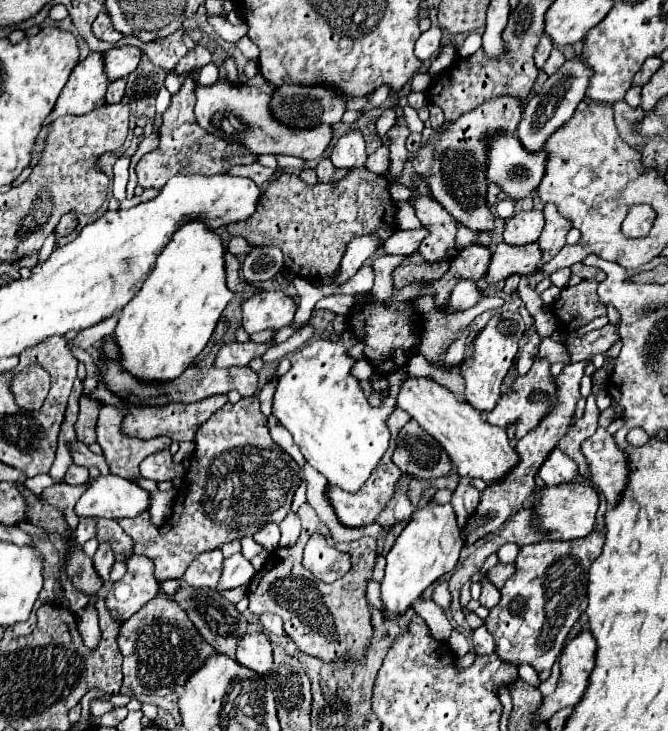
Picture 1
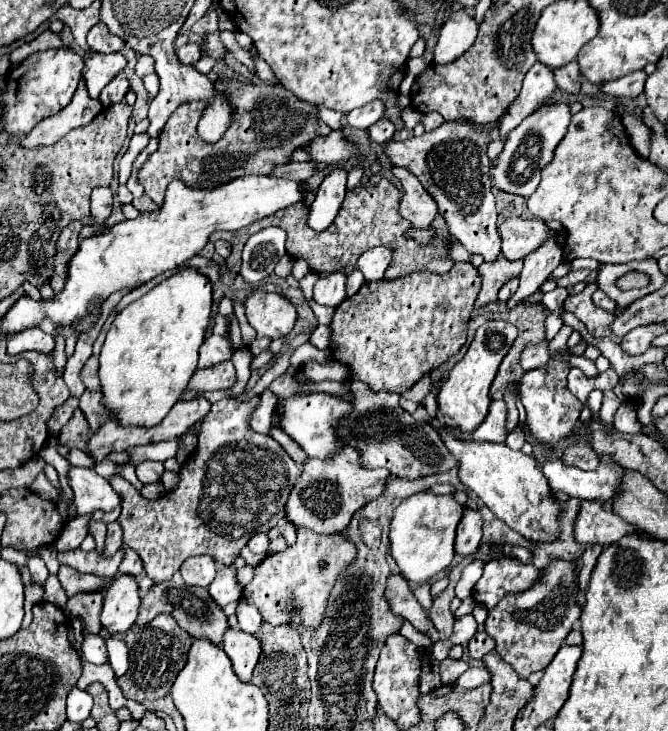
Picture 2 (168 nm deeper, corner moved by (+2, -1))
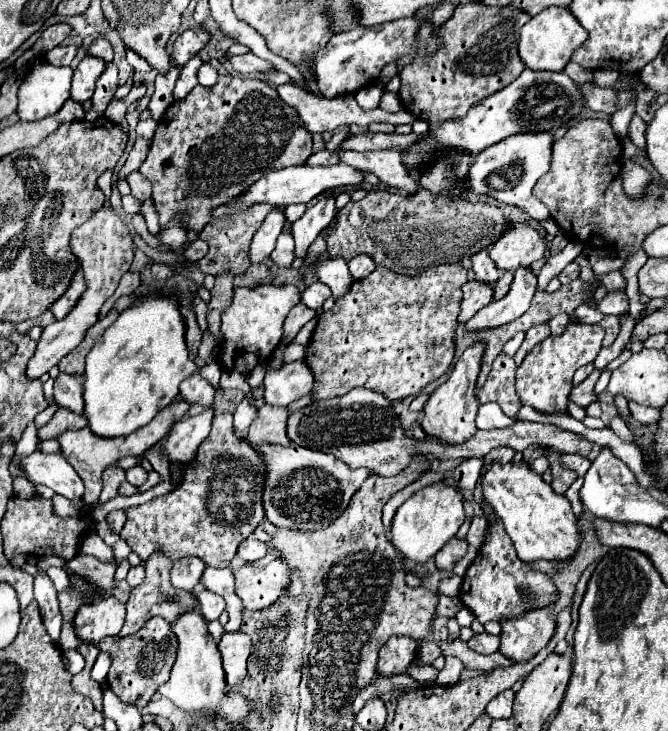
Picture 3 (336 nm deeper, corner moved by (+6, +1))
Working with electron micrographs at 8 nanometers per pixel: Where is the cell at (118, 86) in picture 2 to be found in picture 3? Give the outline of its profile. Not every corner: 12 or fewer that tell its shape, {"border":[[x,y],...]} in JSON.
{"border":[[108,63],[96,81],[88,121],[104,115],[118,89],[118,69]]}

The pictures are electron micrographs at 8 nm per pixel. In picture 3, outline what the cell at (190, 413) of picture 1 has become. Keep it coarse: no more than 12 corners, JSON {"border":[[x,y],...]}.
{"border":[[172,403],[128,437],[102,439],[88,427],[56,437],[80,475],[82,501],[102,491],[102,471],[126,455],[142,455],[190,409]]}

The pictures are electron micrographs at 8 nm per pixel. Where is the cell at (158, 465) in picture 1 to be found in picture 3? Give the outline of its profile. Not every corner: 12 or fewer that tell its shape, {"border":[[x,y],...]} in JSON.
{"border":[[140,465],[126,471],[126,481],[142,485],[148,471]]}

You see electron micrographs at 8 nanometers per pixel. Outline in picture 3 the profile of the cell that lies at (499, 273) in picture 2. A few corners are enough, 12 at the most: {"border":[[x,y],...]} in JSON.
{"border":[[478,281],[462,287],[458,321],[466,323],[493,299],[493,288]]}

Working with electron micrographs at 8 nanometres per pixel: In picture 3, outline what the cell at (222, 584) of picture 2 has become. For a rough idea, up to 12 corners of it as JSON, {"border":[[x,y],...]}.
{"border":[[206,589],[198,595],[200,613],[216,621],[224,599]]}

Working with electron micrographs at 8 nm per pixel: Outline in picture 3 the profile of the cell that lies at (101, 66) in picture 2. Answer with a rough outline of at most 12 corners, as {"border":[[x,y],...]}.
{"border":[[86,55],[74,69],[70,99],[92,99],[106,63]]}

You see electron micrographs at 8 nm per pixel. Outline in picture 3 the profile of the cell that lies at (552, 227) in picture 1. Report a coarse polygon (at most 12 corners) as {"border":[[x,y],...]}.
{"border":[[522,267],[508,295],[480,309],[466,331],[506,325],[530,307],[536,275]]}

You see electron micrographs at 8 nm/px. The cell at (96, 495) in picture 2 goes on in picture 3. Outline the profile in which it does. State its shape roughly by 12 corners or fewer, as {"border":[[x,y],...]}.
{"border":[[34,451],[18,467],[32,485],[80,499],[84,483],[60,453]]}

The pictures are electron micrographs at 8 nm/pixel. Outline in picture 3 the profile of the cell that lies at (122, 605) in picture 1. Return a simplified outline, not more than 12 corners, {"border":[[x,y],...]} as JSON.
{"border":[[116,597],[80,607],[72,619],[80,641],[98,645],[124,625]]}

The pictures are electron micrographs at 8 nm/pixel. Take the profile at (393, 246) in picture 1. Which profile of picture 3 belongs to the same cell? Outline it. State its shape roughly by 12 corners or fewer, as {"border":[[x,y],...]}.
{"border":[[370,255],[350,259],[350,275],[364,279],[376,269]]}

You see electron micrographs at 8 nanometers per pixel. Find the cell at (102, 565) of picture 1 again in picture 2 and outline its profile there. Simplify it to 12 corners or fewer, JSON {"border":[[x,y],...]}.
{"border":[[108,523],[102,557],[112,557],[122,547],[122,529]]}

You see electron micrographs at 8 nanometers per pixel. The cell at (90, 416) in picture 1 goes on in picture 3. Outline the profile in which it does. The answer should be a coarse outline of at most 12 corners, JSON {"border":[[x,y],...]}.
{"border":[[60,407],[44,427],[40,439],[54,439],[62,431],[82,429],[84,415]]}

